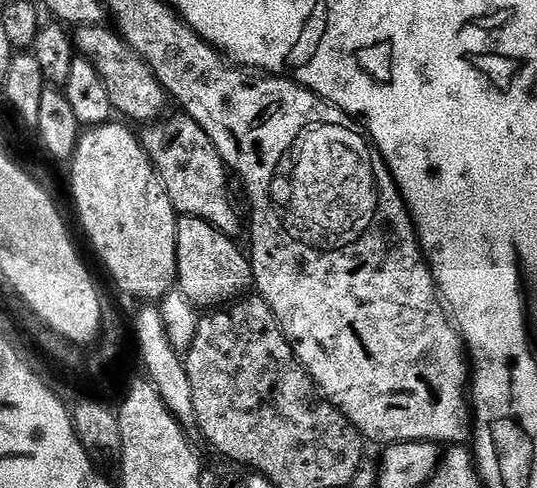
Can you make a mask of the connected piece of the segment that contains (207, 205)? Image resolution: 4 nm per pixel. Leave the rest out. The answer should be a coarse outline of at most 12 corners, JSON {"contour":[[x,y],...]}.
{"contour":[[184,113],[140,138],[179,216],[225,235],[244,223],[228,168]]}

